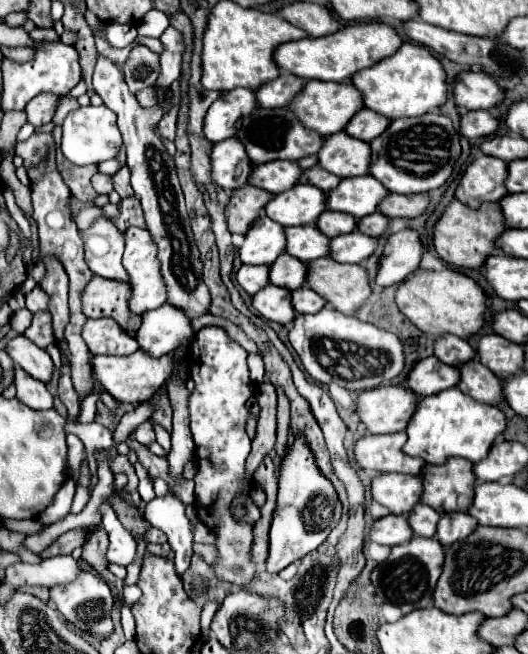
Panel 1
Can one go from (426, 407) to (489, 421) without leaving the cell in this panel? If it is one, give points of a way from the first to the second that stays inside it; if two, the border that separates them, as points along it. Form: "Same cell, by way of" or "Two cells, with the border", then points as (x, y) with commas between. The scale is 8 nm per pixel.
Same cell, by way of (463, 430), (485, 426)

